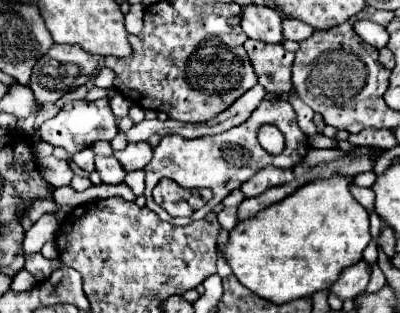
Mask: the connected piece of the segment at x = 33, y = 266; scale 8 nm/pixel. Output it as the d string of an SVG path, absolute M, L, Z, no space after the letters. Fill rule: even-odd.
M33 254L33 256L29 256L27 262L25 262L25 270L29 270L29 272L39 280L39 282L45 280L45 278L53 272L55 266L57 266L57 264L55 264L53 260L43 258L41 254Z

